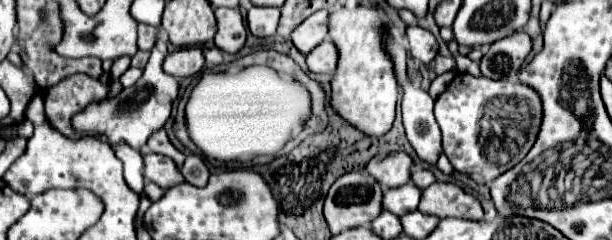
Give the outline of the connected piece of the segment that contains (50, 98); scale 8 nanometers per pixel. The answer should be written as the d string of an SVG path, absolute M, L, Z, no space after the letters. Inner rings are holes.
M67 76L59 84L51 86L45 94L45 112L47 120L53 128L57 128L61 134L75 138L69 118L71 114L83 110L89 102L101 100L109 94L109 86L101 84L99 80L91 76Z

